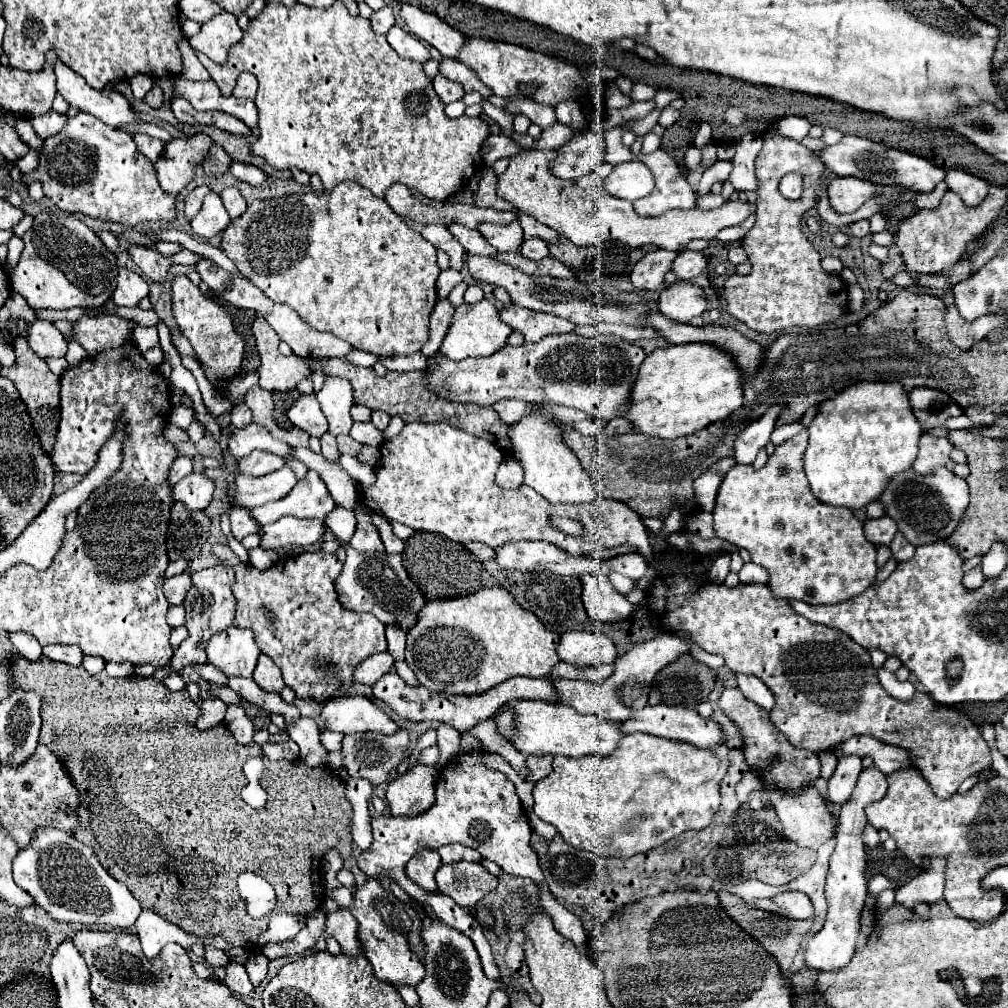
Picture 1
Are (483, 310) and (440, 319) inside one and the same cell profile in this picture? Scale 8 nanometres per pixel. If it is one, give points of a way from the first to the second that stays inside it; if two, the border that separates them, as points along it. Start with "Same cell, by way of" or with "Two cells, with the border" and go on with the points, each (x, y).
Two cells, with the border (439, 352), (440, 347), (442, 346), (442, 341), (444, 340), (444, 337), (446, 337), (446, 333), (450, 328), (454, 313), (456, 312), (456, 306)

